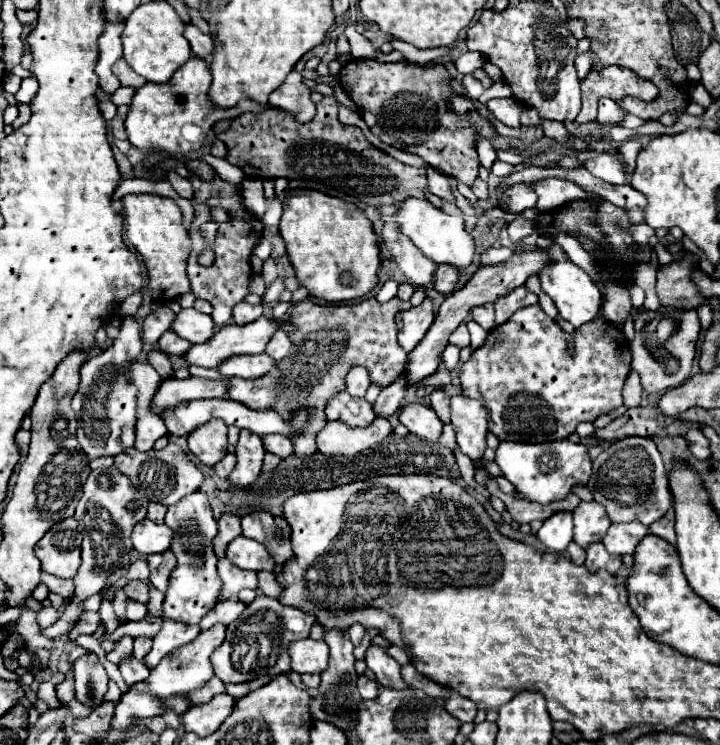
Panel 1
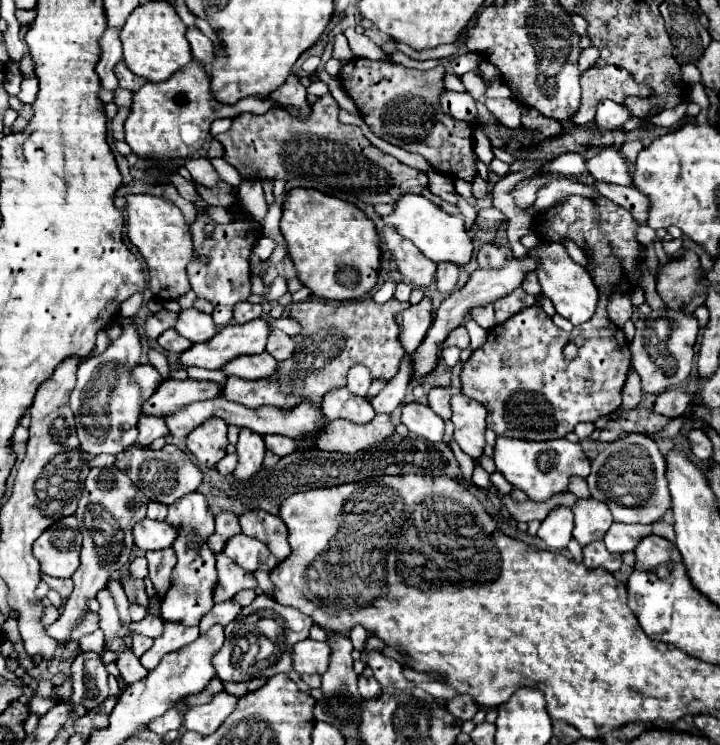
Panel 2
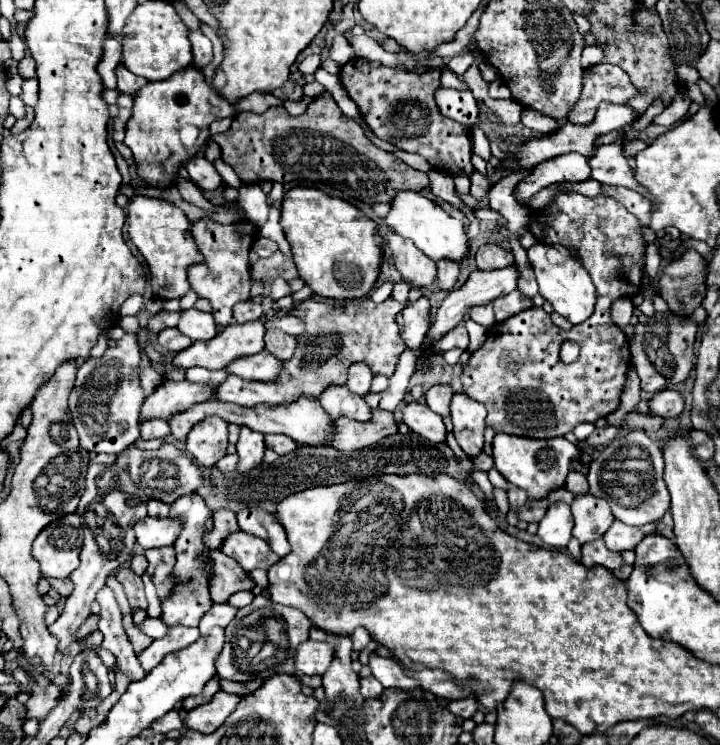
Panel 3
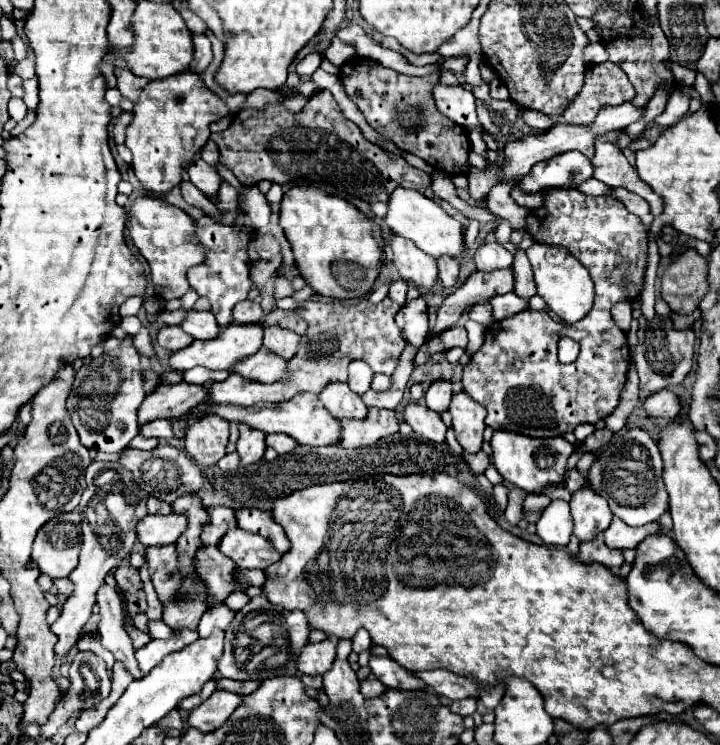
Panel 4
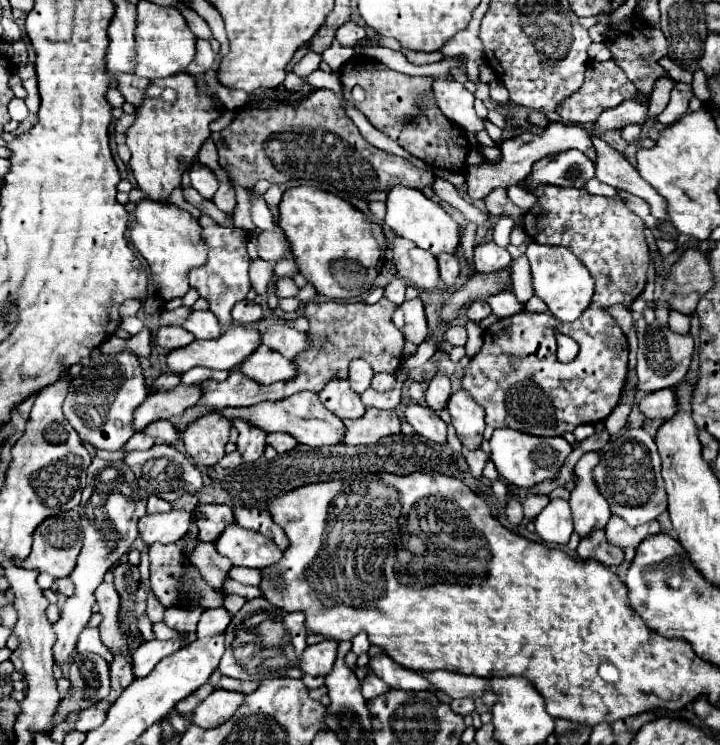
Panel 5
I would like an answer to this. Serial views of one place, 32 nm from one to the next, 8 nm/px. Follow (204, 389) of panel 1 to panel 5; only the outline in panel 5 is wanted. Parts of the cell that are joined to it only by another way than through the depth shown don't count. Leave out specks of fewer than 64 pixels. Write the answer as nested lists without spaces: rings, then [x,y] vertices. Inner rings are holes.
[[[178,384],[172,390],[162,390],[154,396],[148,396],[144,404],[136,408],[132,426],[136,428],[136,432],[142,432],[146,424],[152,424],[156,420],[162,420],[162,418],[176,420],[188,406],[196,404],[198,398],[200,398],[200,390],[196,386],[190,388],[190,386]]]

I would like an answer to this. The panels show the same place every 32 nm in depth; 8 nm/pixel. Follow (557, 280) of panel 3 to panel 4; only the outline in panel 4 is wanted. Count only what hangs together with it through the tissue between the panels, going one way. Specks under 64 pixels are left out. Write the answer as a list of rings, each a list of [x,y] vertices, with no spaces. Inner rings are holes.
[[[532,244],[526,250],[532,270],[534,270],[534,280],[536,280],[536,290],[548,304],[548,308],[560,316],[566,324],[574,324],[584,314],[592,308],[592,298],[594,298],[594,282],[588,276],[588,270],[572,256],[566,248],[562,246],[546,246],[546,244]]]

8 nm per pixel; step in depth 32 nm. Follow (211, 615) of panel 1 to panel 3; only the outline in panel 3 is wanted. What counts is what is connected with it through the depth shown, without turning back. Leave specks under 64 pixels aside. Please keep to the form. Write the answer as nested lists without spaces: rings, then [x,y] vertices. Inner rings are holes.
[[[212,604],[212,608],[202,616],[200,620],[200,634],[202,636],[208,636],[208,632],[214,628],[214,626],[220,626],[220,628],[226,628],[230,624],[230,620],[236,616],[236,608],[232,608],[230,604]]]

